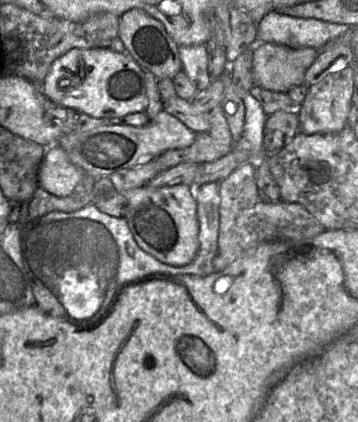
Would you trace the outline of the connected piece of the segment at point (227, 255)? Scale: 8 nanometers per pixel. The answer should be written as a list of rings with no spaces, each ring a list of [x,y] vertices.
[[[246,162],[234,170],[228,177],[219,182],[219,235],[218,251],[213,259],[215,272],[223,271],[227,266],[236,261],[248,250],[261,243],[284,240],[289,243],[309,242],[312,238],[324,232],[323,225],[303,205],[294,202],[279,200],[276,203],[264,203],[261,201],[256,185],[256,162]]]

